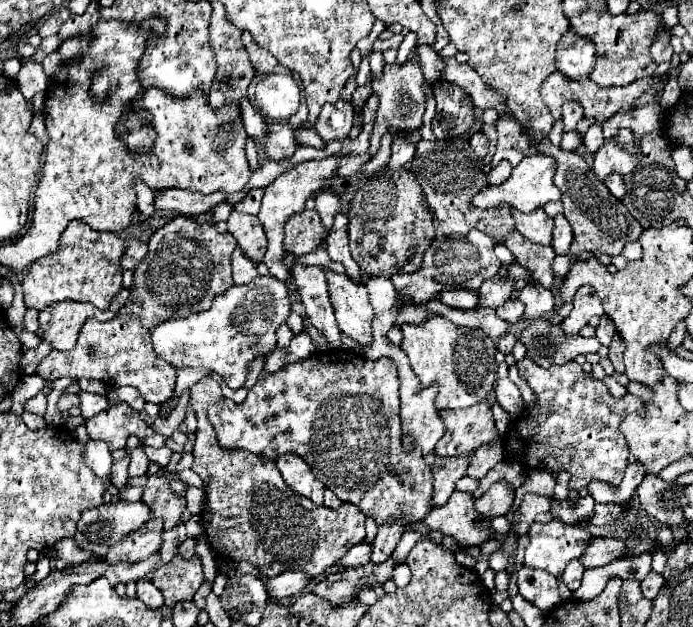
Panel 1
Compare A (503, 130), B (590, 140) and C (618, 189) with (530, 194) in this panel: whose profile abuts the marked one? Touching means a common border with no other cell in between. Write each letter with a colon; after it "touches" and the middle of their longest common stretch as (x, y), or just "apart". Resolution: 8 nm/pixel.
A: touches (522, 159)
B: apart
C: apart

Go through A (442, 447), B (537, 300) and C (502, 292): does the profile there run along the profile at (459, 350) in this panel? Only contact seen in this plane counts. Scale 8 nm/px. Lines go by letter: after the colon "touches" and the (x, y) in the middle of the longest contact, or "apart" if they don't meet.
A: touches (465, 407)
B: apart
C: apart

